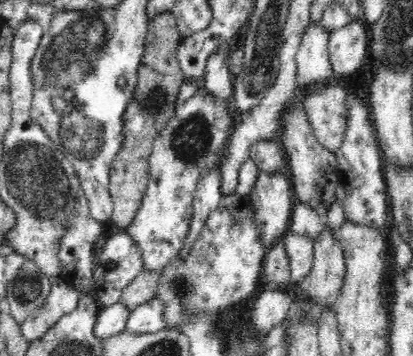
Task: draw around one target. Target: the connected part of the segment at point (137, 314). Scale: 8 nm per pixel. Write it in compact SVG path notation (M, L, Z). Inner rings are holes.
M157 295L132 309L126 324L126 331L131 333L151 333L165 328L163 300Z

